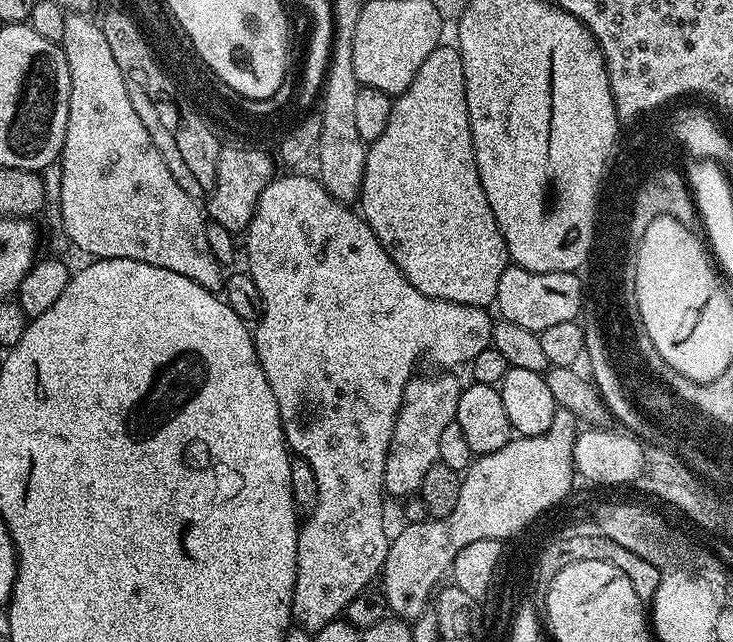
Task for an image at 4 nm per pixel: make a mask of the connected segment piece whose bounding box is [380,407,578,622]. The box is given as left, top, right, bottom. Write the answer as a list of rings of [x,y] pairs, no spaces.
[[[557,407],[554,421],[546,434],[515,437],[498,451],[479,456],[461,479],[458,503],[455,510],[445,517],[429,518],[422,523],[405,523],[403,529],[393,535],[387,552],[386,562],[381,568],[380,591],[387,602],[389,613],[405,622],[415,621],[427,609],[440,578],[449,573],[451,564],[463,546],[486,541],[491,536],[501,539],[512,538],[520,526],[534,514],[545,515],[552,506],[560,503],[568,494],[574,469],[571,463],[573,444],[578,435],[578,419],[570,410]]]

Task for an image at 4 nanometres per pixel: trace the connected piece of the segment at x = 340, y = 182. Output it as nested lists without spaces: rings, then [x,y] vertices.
[[[334,26],[332,47],[328,69],[324,75],[320,92],[322,110],[322,134],[317,144],[317,154],[324,170],[324,180],[328,184],[328,193],[335,200],[353,203],[359,197],[361,179],[364,177],[366,142],[358,132],[355,123],[355,100],[358,98],[362,85],[357,81],[353,62],[354,32],[340,32],[340,26]]]

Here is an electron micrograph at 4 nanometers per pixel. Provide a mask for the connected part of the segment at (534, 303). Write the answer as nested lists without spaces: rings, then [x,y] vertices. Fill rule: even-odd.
[[[509,266],[502,270],[502,278],[498,278],[494,308],[503,319],[538,334],[549,326],[576,320],[584,307],[584,289],[576,272],[531,272]]]

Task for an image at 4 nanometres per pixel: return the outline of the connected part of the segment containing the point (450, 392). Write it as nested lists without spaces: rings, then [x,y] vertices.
[[[452,374],[420,375],[413,375],[408,381],[394,422],[394,434],[386,454],[384,471],[384,491],[389,497],[408,498],[419,493],[426,470],[430,470],[430,466],[440,459],[438,438],[442,438],[442,430],[446,430],[446,426],[450,426],[456,418],[462,384]]]

